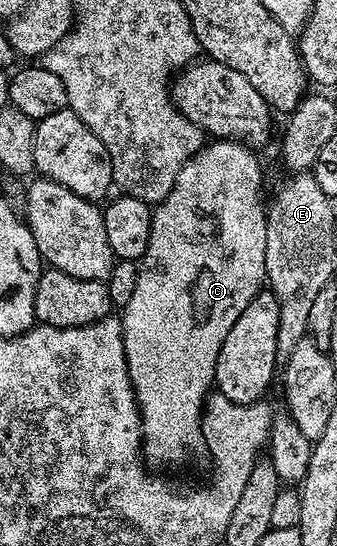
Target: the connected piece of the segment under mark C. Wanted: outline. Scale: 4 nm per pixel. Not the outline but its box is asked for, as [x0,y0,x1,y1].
[120,140,267,466]

